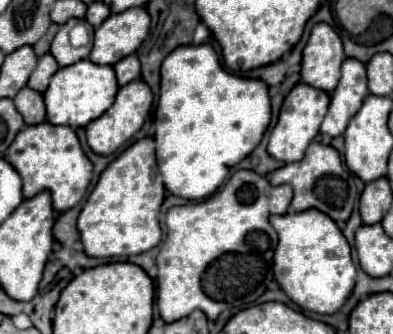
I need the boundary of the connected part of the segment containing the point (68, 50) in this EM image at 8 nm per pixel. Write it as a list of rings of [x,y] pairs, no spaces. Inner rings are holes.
[[[71,19],[71,21],[63,23],[63,25],[59,27],[53,43],[51,43],[51,55],[57,59],[57,63],[59,63],[61,67],[73,65],[73,63],[77,63],[77,61],[81,61],[81,59],[87,59],[87,55],[89,55],[89,51],[91,51],[91,43],[85,45],[85,47],[73,47],[73,45],[69,43],[69,31],[71,31],[71,27],[77,25],[77,23],[81,23],[81,21]]]

